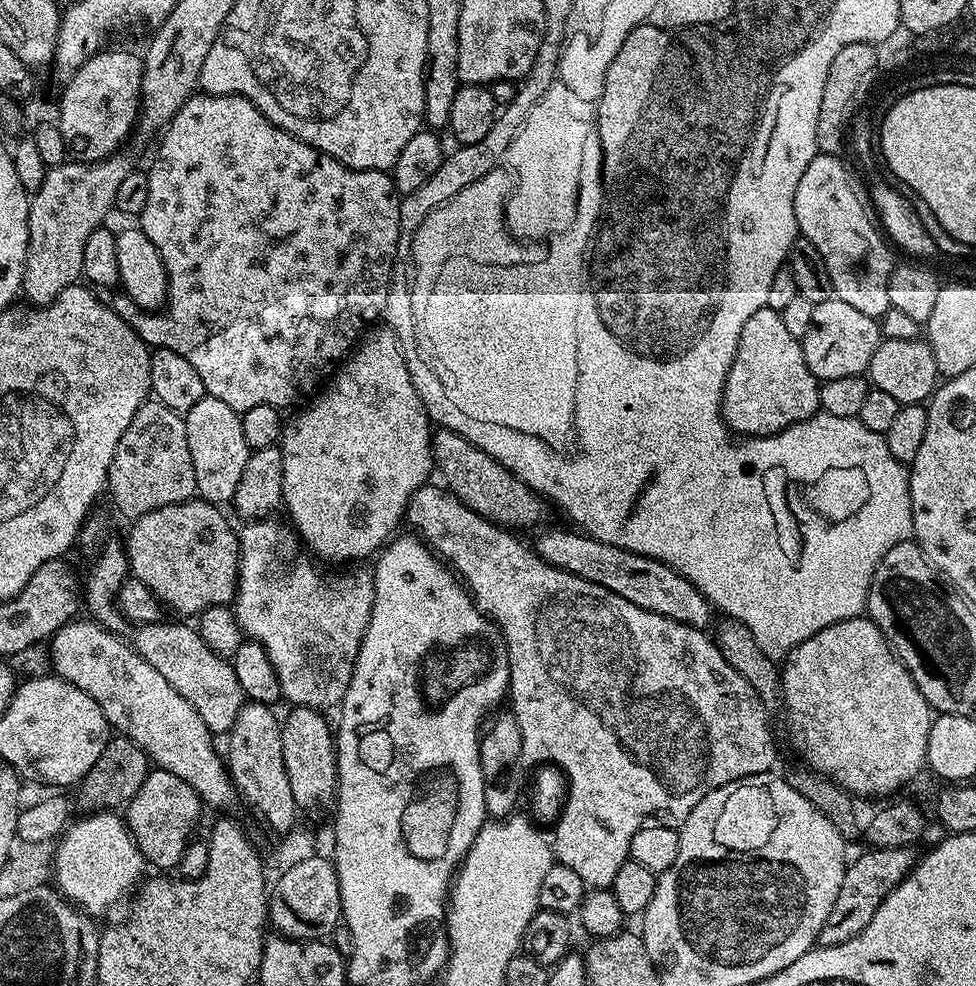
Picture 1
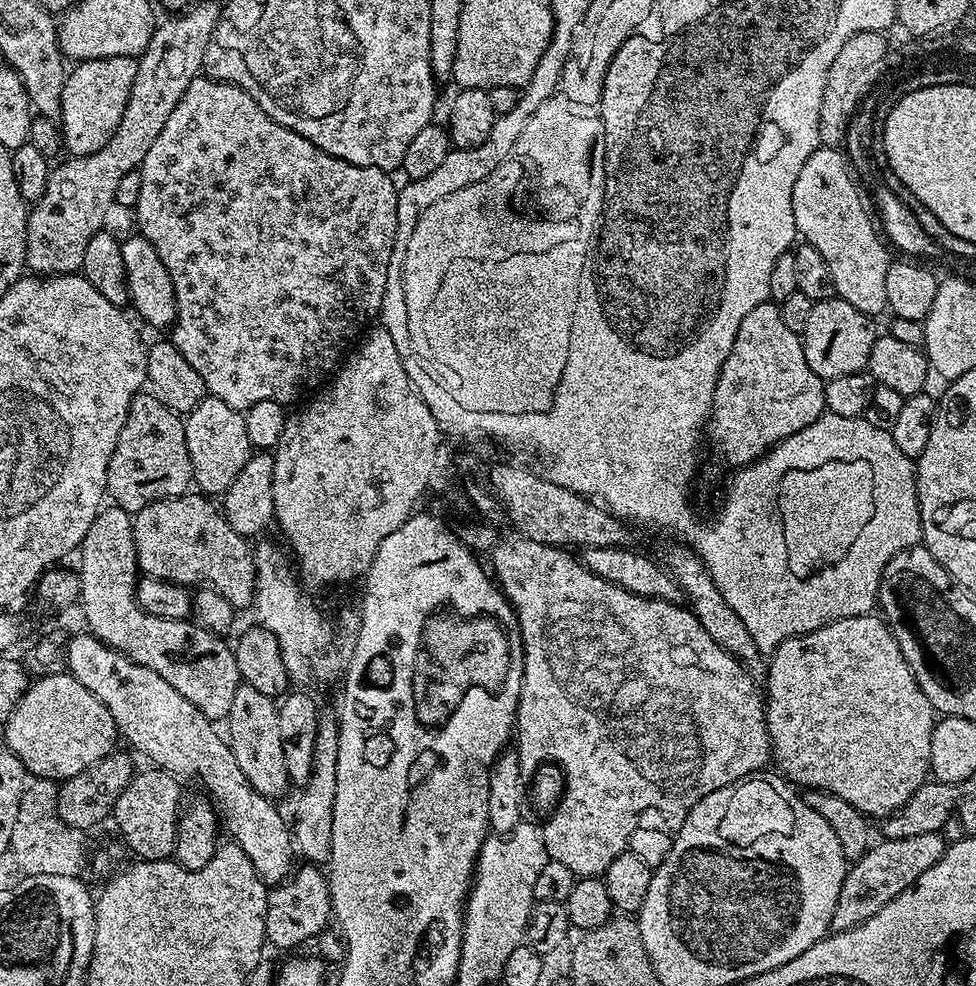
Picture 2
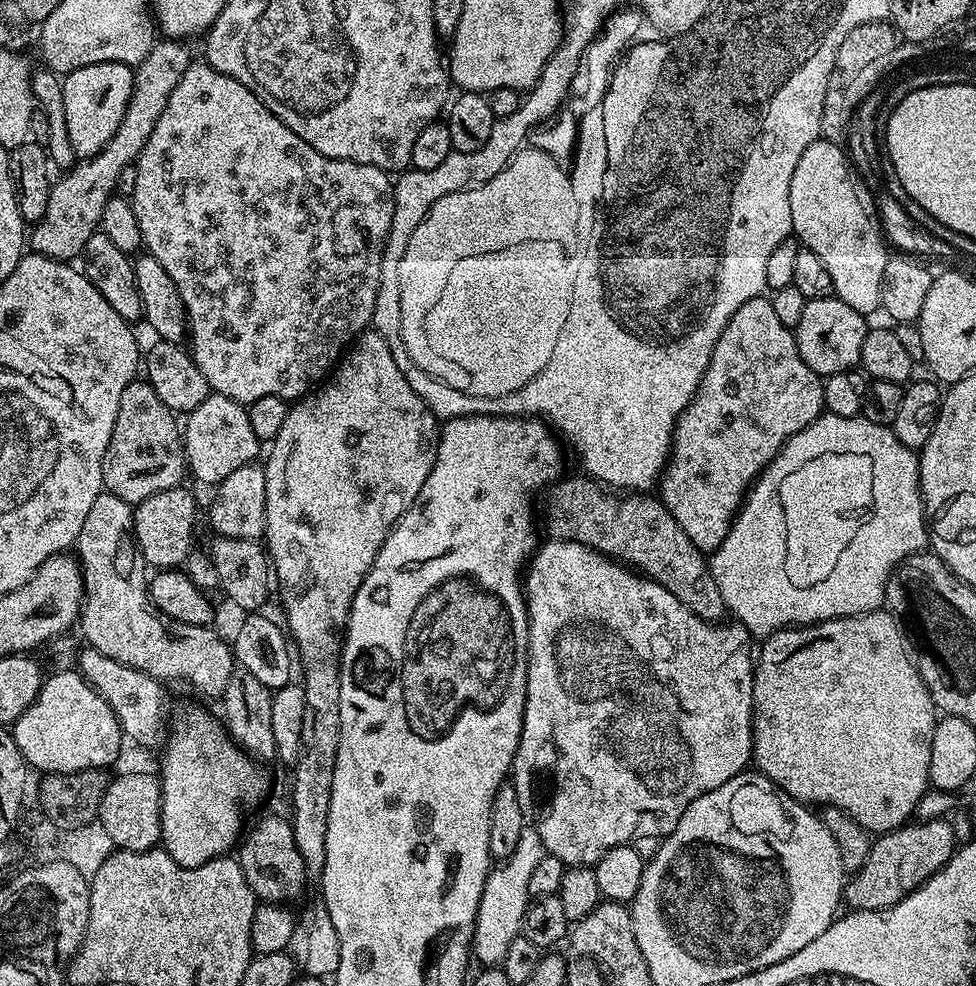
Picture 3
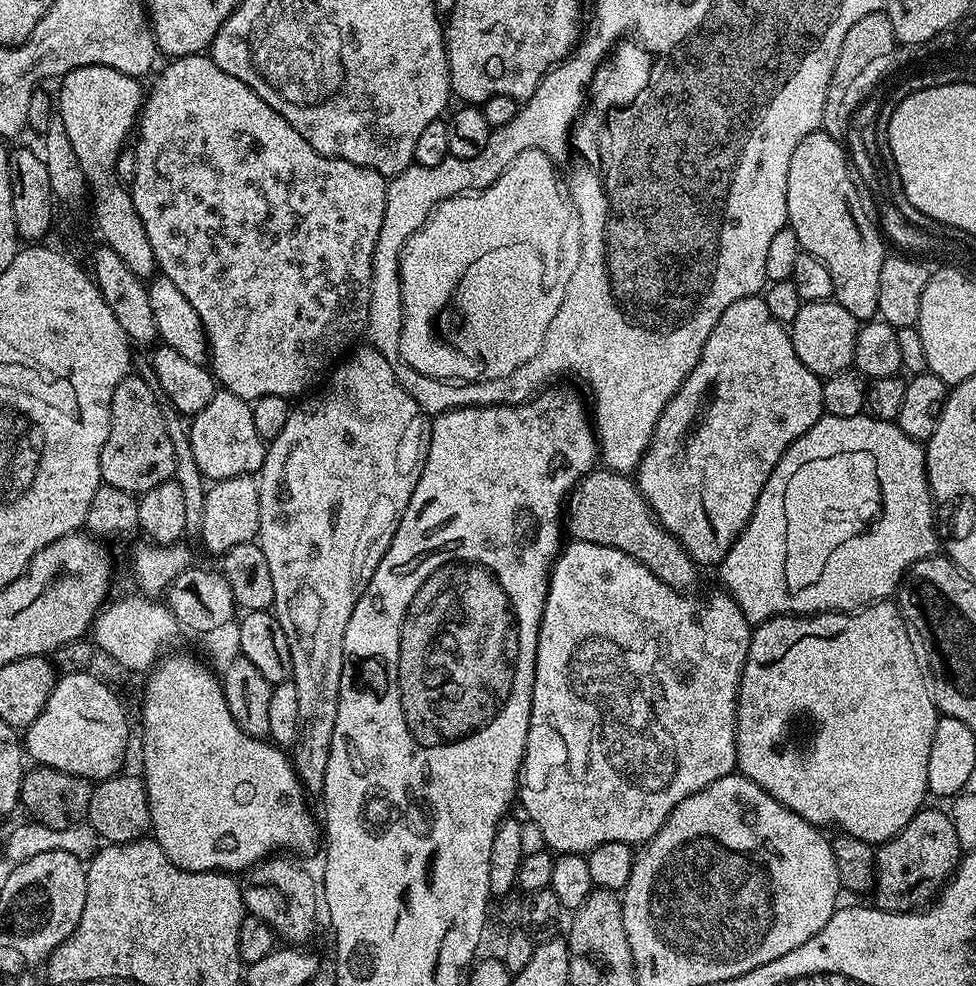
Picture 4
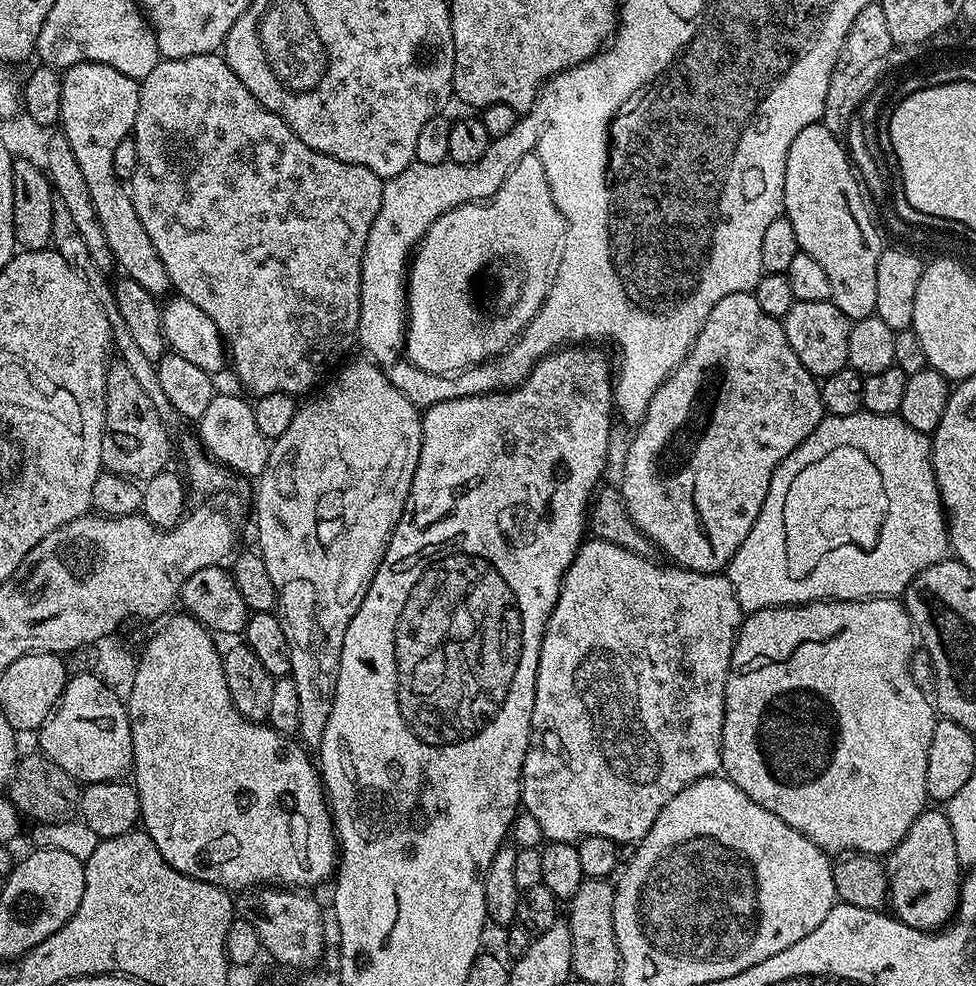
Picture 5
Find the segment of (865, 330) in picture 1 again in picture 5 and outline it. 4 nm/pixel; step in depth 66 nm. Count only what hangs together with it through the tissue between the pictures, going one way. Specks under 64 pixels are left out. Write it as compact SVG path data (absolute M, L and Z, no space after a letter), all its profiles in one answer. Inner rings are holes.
M797 300L784 315L782 323L786 342L790 342L794 354L798 354L798 362L806 366L811 376L823 378L848 367L848 347L853 321L849 320L846 314L842 314L842 310L838 310L838 306L834 306L831 300L822 302Z

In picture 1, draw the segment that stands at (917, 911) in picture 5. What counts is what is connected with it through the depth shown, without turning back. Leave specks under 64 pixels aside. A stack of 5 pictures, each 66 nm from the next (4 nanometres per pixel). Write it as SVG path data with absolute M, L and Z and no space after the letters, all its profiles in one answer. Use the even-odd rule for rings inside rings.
M911 847L865 850L856 861L849 863L844 869L842 886L838 886L838 898L834 898L834 907L830 909L826 922L822 922L822 930L818 934L816 944L821 948L838 946L851 936L856 936L874 918L878 906L887 896L907 878L908 873L916 867L917 853Z

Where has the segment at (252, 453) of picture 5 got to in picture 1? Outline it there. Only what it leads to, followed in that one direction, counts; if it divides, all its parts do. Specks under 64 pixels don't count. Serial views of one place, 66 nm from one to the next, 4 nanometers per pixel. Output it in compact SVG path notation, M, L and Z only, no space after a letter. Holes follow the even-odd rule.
M205 394L182 419L186 426L186 442L190 446L190 462L194 462L196 475L196 491L199 499L207 504L227 505L234 498L234 490L238 490L238 482L242 482L242 470L246 470L246 462L250 449L242 434L240 413L235 412L226 402L218 402L218 398Z

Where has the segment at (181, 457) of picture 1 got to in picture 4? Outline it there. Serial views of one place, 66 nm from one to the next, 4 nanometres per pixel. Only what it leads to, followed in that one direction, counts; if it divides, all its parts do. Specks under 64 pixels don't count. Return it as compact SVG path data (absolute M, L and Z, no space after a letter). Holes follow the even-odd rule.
M129 374L118 382L110 402L110 430L100 455L100 479L118 490L143 494L176 475L174 442L166 434L166 418L154 402L152 388L142 378Z

